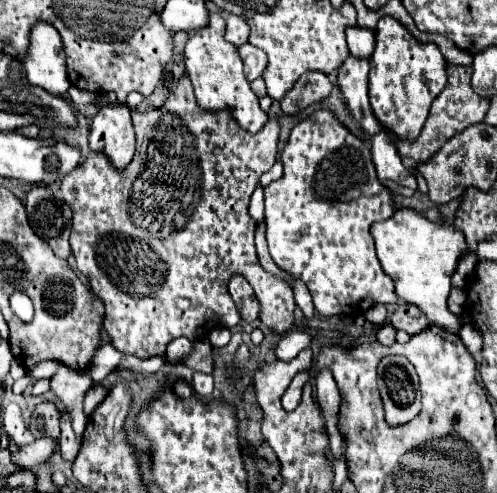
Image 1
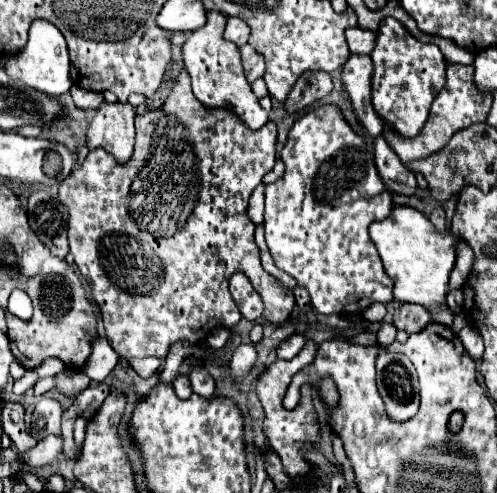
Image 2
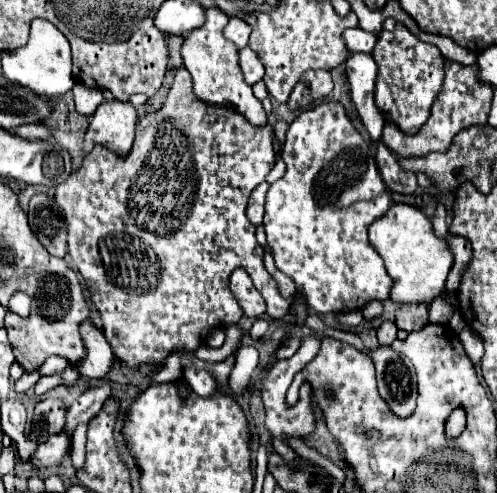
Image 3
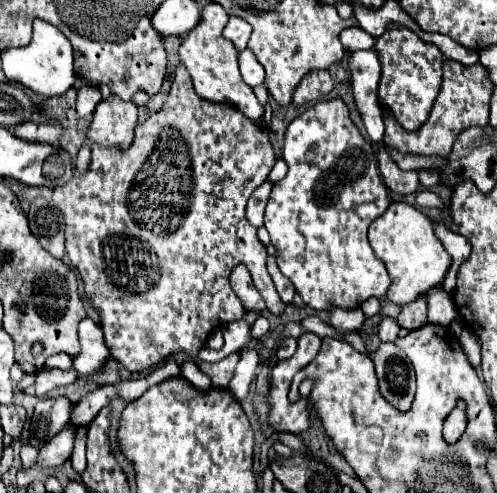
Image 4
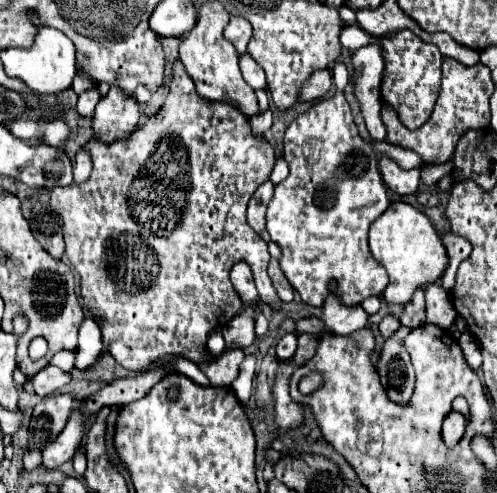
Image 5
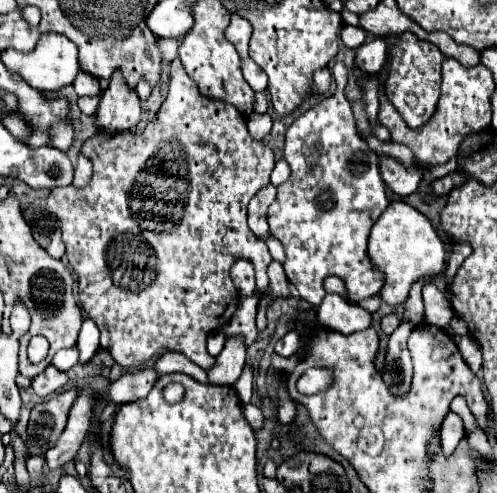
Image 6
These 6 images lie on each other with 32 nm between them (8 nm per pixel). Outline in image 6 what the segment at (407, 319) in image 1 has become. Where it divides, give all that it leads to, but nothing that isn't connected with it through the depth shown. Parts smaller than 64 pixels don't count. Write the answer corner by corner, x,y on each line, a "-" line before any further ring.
416,282
412,286
412,292
410,292
410,298
404,302
404,316
402,320
404,322
410,322
412,326
418,326
422,320
424,320
424,302
422,302
422,284
424,282

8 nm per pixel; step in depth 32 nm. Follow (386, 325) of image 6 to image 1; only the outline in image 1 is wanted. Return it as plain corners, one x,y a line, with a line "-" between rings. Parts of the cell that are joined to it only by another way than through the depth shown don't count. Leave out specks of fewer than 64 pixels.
384,324
380,330
378,330
378,342
380,344
384,344
384,346
392,346
394,342
396,342
396,338
394,338
394,334
396,334
396,330
390,326
390,324

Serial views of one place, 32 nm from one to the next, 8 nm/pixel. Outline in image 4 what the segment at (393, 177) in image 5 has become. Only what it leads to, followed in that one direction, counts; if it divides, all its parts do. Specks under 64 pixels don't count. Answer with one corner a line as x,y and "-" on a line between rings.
382,146
378,150
378,168
384,184
398,194
412,194
418,188
418,174
416,172
404,172
396,166
388,150

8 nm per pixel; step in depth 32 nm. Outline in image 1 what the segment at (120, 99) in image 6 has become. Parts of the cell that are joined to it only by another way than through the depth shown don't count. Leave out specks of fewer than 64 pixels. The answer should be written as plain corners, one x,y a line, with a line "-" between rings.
126,104
102,106
90,126
90,148
102,152
116,170
124,170
136,148
130,108

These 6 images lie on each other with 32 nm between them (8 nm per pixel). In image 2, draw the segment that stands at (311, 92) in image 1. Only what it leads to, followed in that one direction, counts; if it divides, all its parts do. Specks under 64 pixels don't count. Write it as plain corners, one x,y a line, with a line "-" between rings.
304,72
294,88
290,90
288,98
284,100
286,112
298,112
306,106
310,106
316,100
322,100
332,92
332,80
326,72

